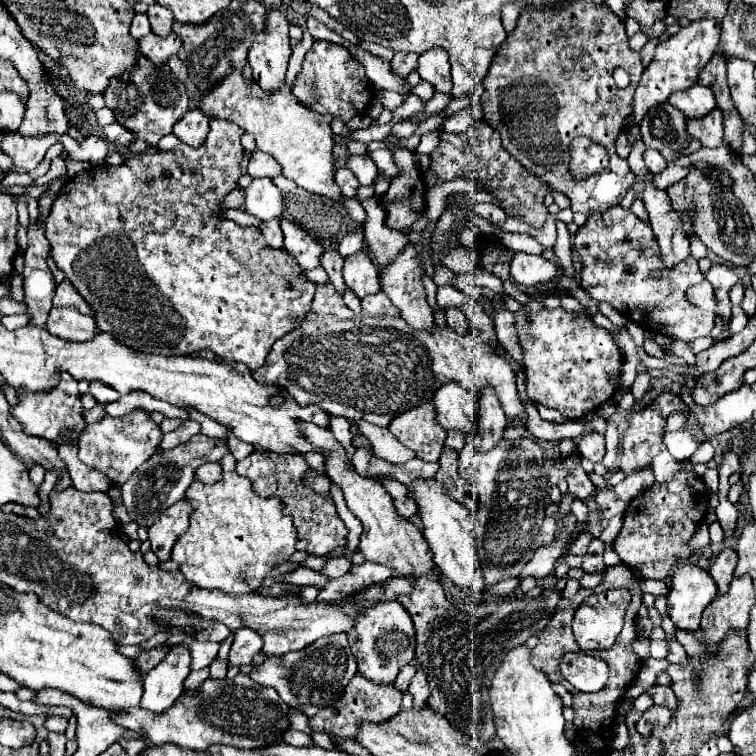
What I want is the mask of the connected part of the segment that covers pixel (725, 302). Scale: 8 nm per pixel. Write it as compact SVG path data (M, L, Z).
M713 265L707 273L705 279L713 285L713 293L715 293L715 313L721 317L723 321L723 331L719 335L721 341L729 339L729 321L731 321L731 301L729 301L729 291L731 287L739 281L735 269L731 269L729 265Z

